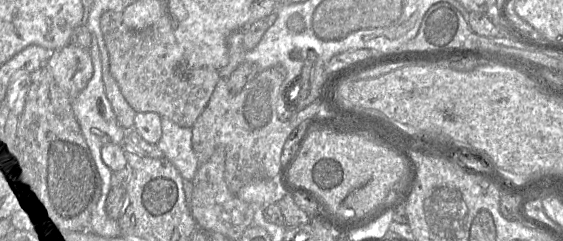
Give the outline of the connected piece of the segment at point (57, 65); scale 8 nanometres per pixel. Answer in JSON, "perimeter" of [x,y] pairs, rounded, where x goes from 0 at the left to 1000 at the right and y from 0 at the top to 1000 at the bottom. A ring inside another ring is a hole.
{"perimeter":[[[128,178],[92,216],[82,278],[101,353],[126,411],[147,378],[165,315],[165,261],[158,203]]]}

